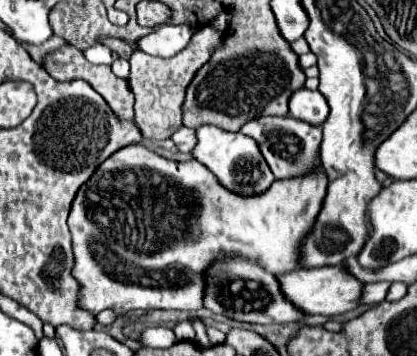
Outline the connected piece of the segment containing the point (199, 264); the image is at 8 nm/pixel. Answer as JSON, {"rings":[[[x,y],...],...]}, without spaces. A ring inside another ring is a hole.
{"rings":[[[143,144],[137,146],[125,146],[121,150],[117,150],[115,154],[111,154],[95,172],[93,178],[89,178],[89,182],[85,182],[71,206],[71,214],[69,214],[69,230],[73,234],[73,252],[75,252],[75,270],[73,276],[79,280],[81,284],[81,308],[91,310],[93,314],[99,314],[105,308],[111,308],[115,314],[125,314],[129,310],[155,310],[155,308],[167,308],[167,310],[199,310],[203,308],[203,298],[205,298],[205,270],[209,270],[209,262],[213,262],[213,258],[217,258],[217,254],[241,254],[241,258],[253,258],[253,262],[257,262],[259,266],[263,266],[263,270],[269,270],[269,274],[277,276],[277,274],[285,274],[285,272],[293,272],[301,268],[301,248],[303,240],[307,238],[309,230],[313,230],[317,214],[323,206],[323,198],[327,194],[327,176],[323,170],[317,170],[315,174],[309,174],[307,178],[289,178],[285,182],[275,180],[273,186],[269,190],[265,190],[263,194],[253,194],[253,196],[239,196],[233,194],[231,190],[225,190],[225,186],[221,186],[221,182],[217,182],[217,178],[213,178],[213,172],[197,162],[173,162],[173,160],[165,160],[159,154],[147,150]]]}

